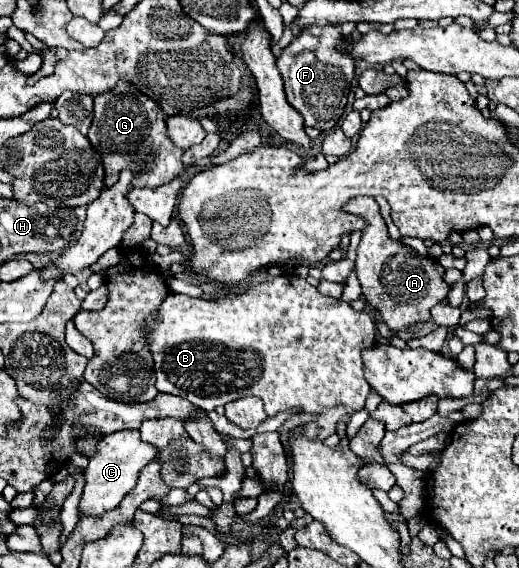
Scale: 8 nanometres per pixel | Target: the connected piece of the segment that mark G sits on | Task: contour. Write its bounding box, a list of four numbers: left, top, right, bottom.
[88,82,184,188]

